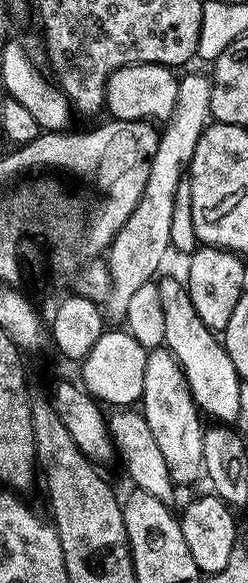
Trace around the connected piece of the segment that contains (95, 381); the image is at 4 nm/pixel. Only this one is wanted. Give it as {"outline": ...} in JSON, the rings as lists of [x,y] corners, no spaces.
{"outline":[[[106,330],[79,361],[81,376],[79,379],[83,387],[99,401],[106,400],[112,404],[110,406],[135,405],[144,395],[148,354],[149,349],[143,348],[127,330],[120,330],[120,332]]]}

